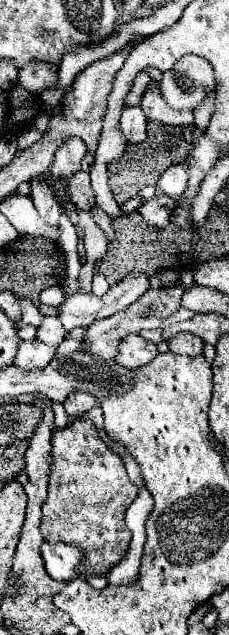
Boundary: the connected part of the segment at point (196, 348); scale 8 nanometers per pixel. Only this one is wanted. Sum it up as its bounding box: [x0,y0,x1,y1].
[168,334,204,356]

